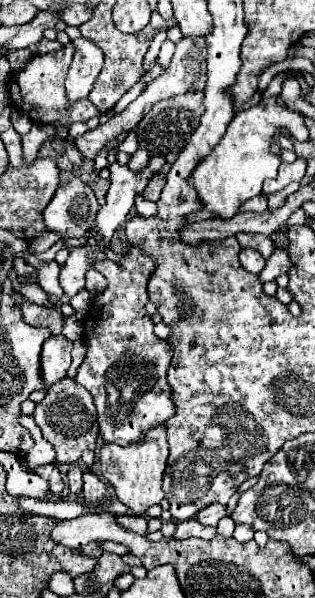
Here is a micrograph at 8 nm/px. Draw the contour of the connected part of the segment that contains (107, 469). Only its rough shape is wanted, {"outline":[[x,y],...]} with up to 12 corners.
{"outline":[[165,427],[101,447],[101,473],[129,513],[161,503]]}

